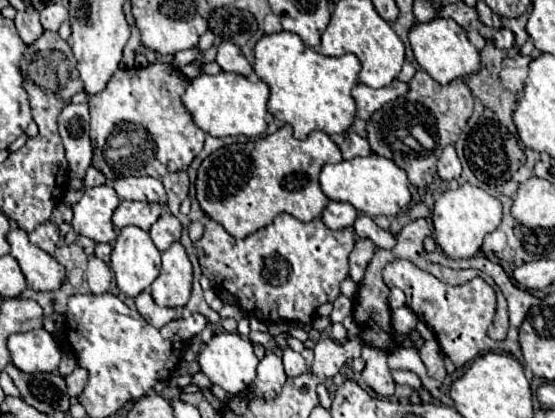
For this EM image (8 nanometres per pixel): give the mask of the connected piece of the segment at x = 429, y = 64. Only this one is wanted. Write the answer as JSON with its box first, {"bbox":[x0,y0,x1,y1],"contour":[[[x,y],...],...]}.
{"bbox":[409,18,481,86],"contour":[[[435,18],[427,24],[415,24],[409,34],[409,42],[411,42],[417,64],[441,86],[455,82],[459,78],[467,78],[481,70],[479,50],[469,42],[465,30],[455,20]]]}

